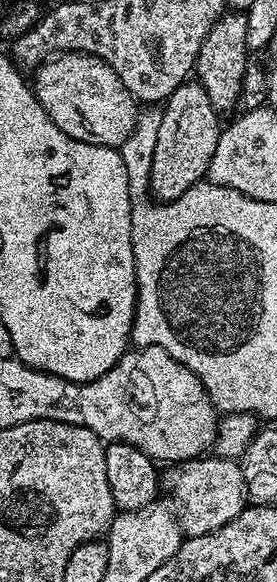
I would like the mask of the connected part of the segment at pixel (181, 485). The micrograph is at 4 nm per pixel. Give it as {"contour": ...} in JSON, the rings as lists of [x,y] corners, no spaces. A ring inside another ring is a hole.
{"contour":[[[202,455],[192,461],[180,462],[174,469],[177,470],[169,477],[169,493],[173,496],[171,505],[177,521],[181,524],[181,532],[186,538],[214,533],[219,527],[231,523],[231,519],[235,519],[247,507],[245,480],[241,474],[241,466],[236,460],[216,455]]]}

